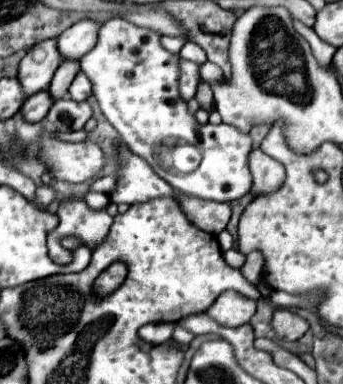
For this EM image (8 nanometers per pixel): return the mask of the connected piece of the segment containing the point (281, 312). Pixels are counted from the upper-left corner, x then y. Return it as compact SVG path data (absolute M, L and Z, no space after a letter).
M275 309L273 327L275 327L277 339L281 339L281 341L297 341L309 329L307 321L289 309Z

